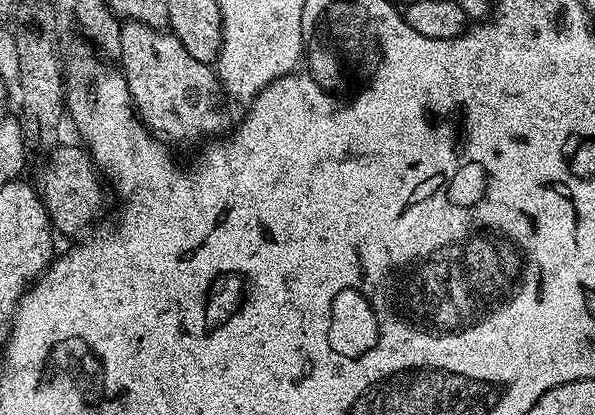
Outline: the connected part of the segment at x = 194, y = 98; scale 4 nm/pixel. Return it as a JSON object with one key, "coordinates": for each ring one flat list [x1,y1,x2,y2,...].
{"coordinates":[[127,20,121,29,120,69,129,87,135,111,148,131,174,141,215,136,225,125,220,107,221,83,211,64,192,57,174,33]]}

